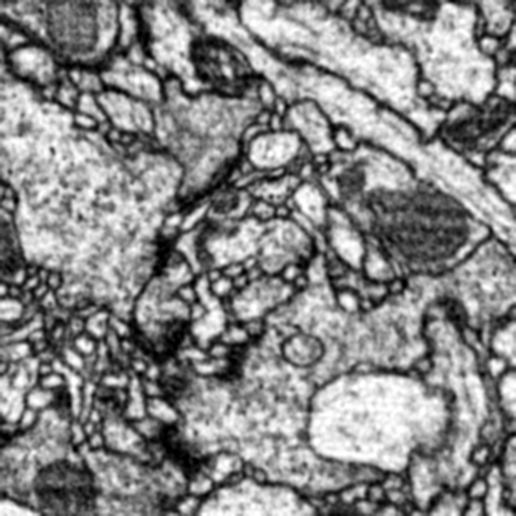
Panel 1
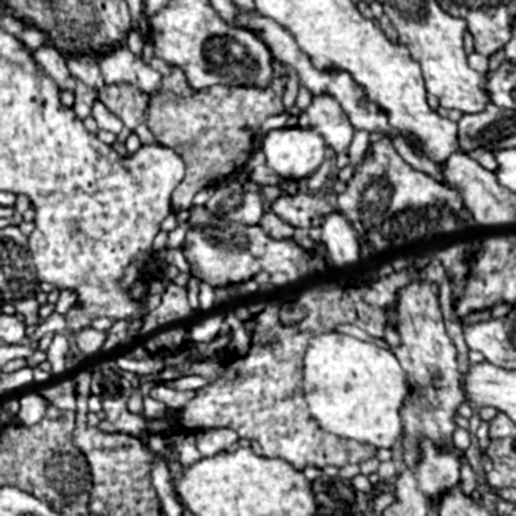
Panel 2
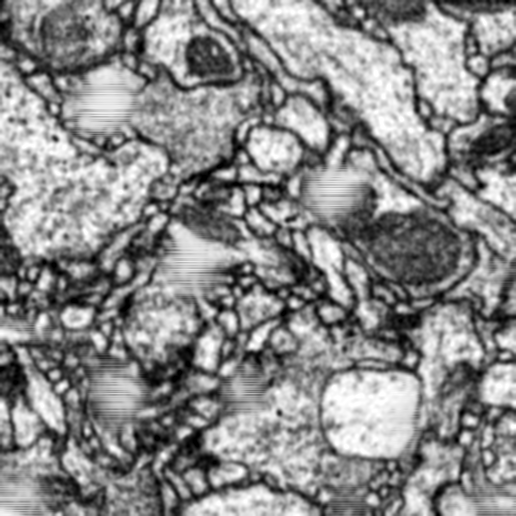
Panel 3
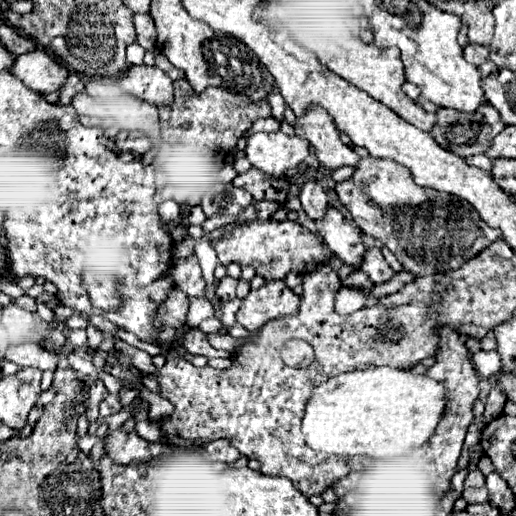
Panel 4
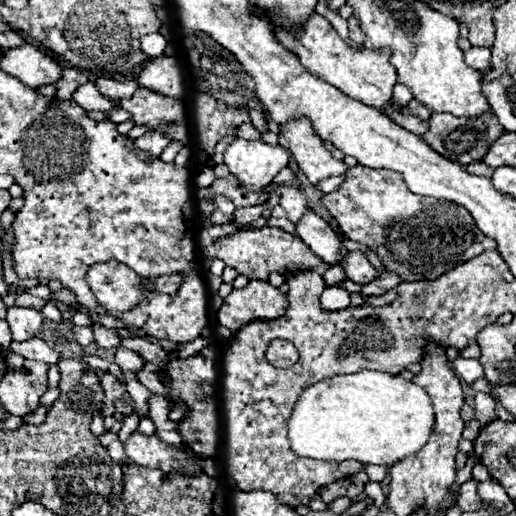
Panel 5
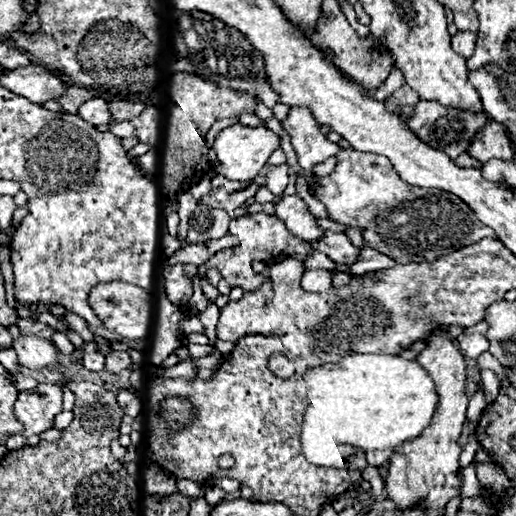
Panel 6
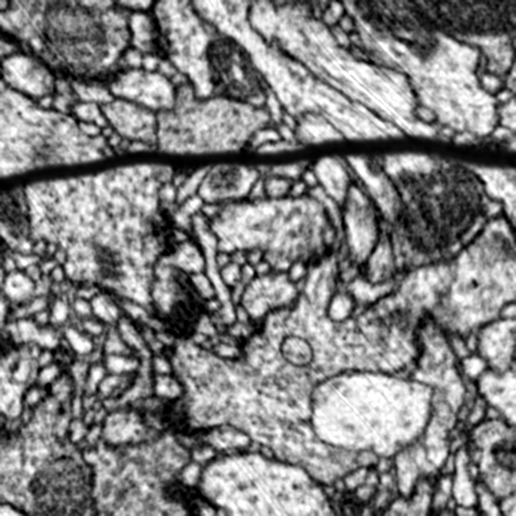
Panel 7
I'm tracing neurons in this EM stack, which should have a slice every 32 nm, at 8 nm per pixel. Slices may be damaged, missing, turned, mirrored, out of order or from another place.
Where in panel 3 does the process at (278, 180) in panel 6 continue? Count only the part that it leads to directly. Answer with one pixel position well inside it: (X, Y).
(327, 256)

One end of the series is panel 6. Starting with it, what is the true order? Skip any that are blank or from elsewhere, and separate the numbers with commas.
6, 5, 4, 7, 1, 2, 3

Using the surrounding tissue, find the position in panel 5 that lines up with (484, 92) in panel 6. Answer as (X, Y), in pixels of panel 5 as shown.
(498, 106)

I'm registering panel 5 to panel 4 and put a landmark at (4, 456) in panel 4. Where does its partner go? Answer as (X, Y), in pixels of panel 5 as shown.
(19, 446)

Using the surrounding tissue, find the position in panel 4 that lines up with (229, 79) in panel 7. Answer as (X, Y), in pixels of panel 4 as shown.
(226, 71)

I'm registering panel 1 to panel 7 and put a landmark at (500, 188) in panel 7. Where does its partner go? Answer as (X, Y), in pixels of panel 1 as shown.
(486, 215)

